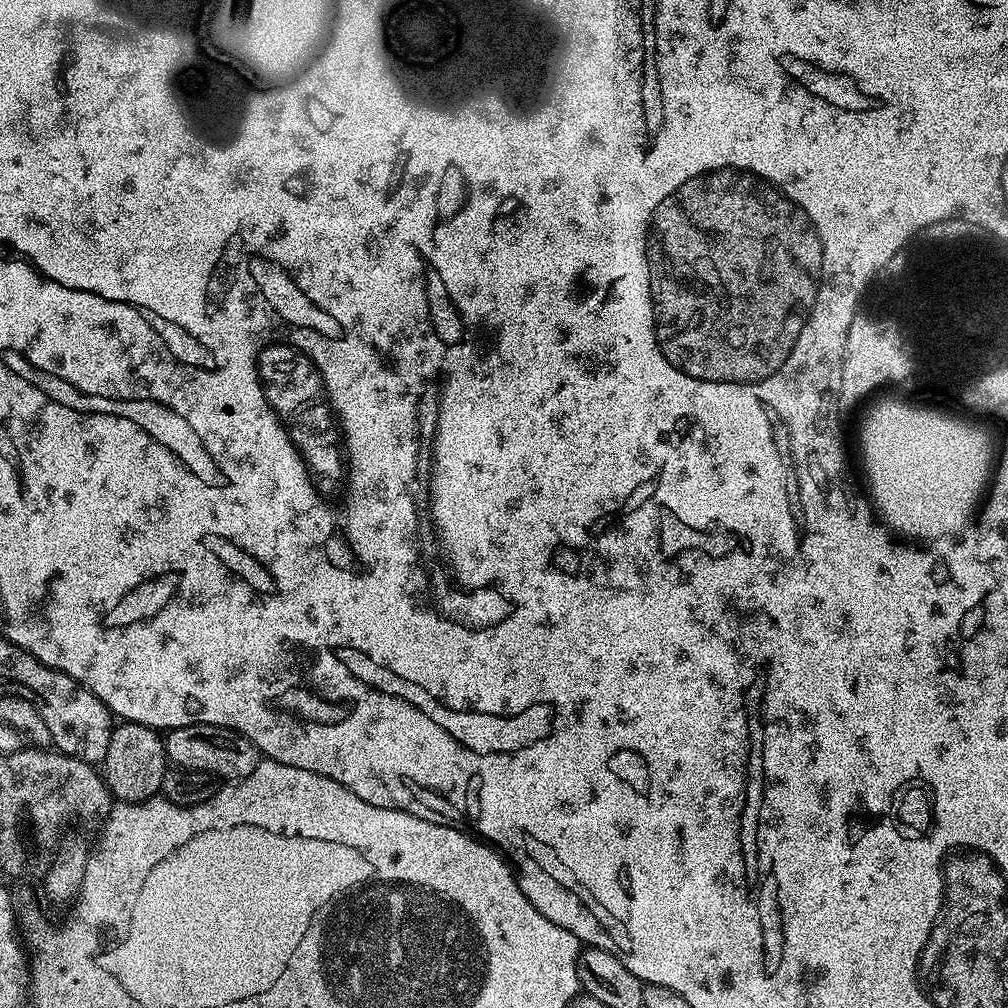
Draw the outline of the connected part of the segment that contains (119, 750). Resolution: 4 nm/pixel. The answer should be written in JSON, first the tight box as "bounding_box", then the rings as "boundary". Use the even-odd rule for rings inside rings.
{"bounding_box":[102,722,170,804],"boundary":[[[120,722],[113,727],[110,746],[102,765],[104,783],[117,801],[137,804],[160,792],[164,776],[170,771],[164,736],[157,729]]]}

